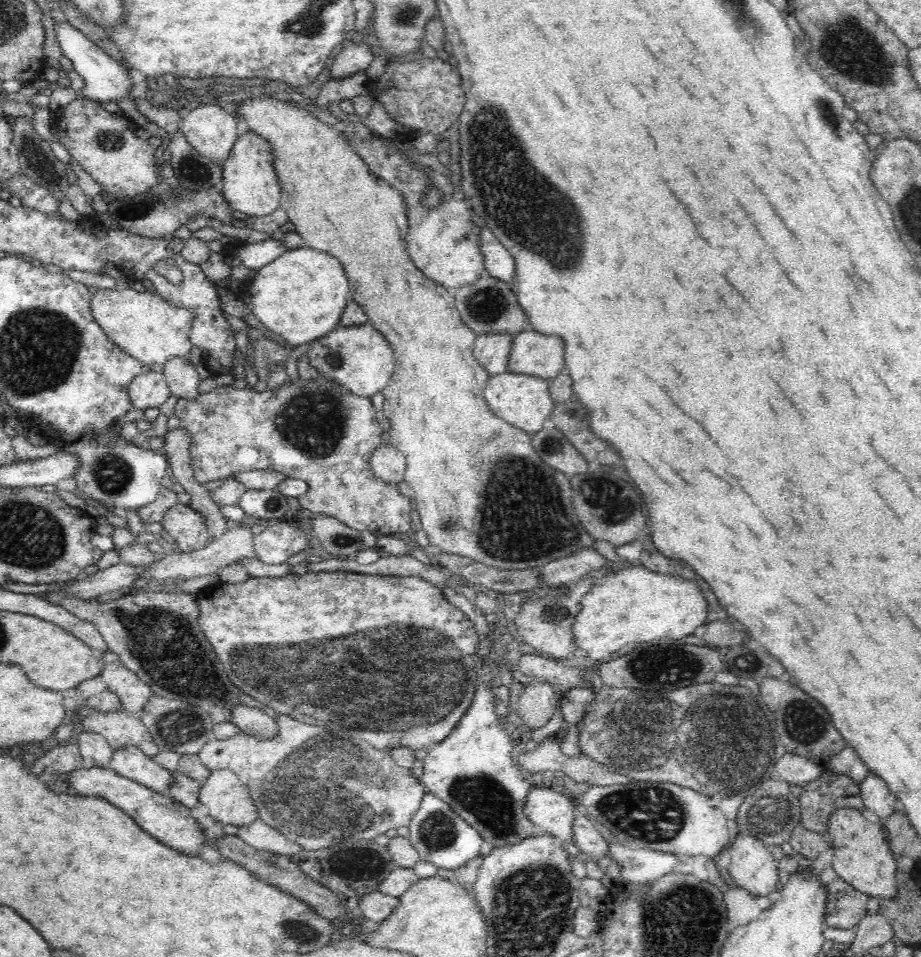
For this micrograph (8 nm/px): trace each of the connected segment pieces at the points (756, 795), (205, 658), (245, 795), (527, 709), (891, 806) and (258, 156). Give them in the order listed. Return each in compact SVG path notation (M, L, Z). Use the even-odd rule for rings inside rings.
M768 780L760 781L754 790L742 792L736 796L728 796L720 802L720 809L727 816L727 819L734 814L736 824L736 835L739 835L738 826L743 826L741 834L754 836L767 848L781 846L784 842L790 842L794 828L801 824L801 806L799 797L790 791L791 783L786 781Z
M143 588L139 591L124 594L121 596L120 599L112 600L110 602L98 602L98 600L95 598L88 598L88 600L84 600L83 598L73 596L73 594L70 594L69 592L65 592L65 590L59 589L54 590L53 592L42 592L36 595L40 595L40 597L46 597L46 601L50 601L50 603L58 605L70 611L71 614L74 614L74 616L76 616L77 618L80 618L85 622L90 622L92 625L94 625L94 627L96 627L96 630L100 631L100 634L102 635L102 637L104 637L104 640L109 646L109 649L112 650L112 652L115 652L120 657L123 665L126 668L129 668L132 672L135 672L139 676L139 679L142 682L148 684L148 686L150 686L150 688L153 690L154 694L158 696L166 697L170 700L179 700L182 702L186 702L186 704L203 708L211 706L213 704L221 705L228 711L232 710L232 707L235 707L236 705L242 705L242 702L240 702L240 696L242 694L244 694L244 698L246 698L246 692L242 691L240 688L238 688L238 686L236 686L232 681L229 680L229 676L228 674L226 674L223 664L220 662L220 660L218 660L218 658L216 658L216 654L214 654L214 649L212 648L212 646L210 646L210 644L208 644L208 639L206 639L206 635L204 635L204 631L202 631L199 625L198 605L196 605L196 599L194 599L193 594L186 594L179 590L175 591L175 593L165 591L152 592Z
M212 770L201 786L199 802L208 809L207 815L224 825L240 828L259 819L248 787L233 770Z
M533 679L526 684L518 698L518 714L526 722L530 731L548 724L548 720L558 710L559 696L555 687L547 680Z
M869 772L869 775L858 785L864 808L875 812L880 817L880 823L887 821L892 814L896 814L901 809L896 796L890 793L884 781L876 777L874 773Z
M243 125L239 140L232 147L223 169L223 195L233 208L248 217L272 214L281 202L281 186L275 169L273 146L264 138Z

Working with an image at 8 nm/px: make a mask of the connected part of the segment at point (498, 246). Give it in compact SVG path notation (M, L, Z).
M486 226L480 229L480 246L485 258L486 274L500 275L504 282L514 282L515 258Z

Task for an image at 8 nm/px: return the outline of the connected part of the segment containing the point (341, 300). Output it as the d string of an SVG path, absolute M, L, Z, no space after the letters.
M289 249L257 269L245 305L264 324L266 333L288 345L312 344L338 328L350 294L340 262L320 250Z

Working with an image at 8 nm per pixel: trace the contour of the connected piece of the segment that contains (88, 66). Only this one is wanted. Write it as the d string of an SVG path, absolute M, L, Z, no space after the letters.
M64 21L55 24L55 37L64 56L73 63L73 69L83 78L85 89L79 91L79 98L90 98L98 102L116 102L116 100L132 99L132 86L138 78L135 73L130 73L128 67L124 67L107 52L104 52L94 41L91 41L83 32L74 28L70 23Z

